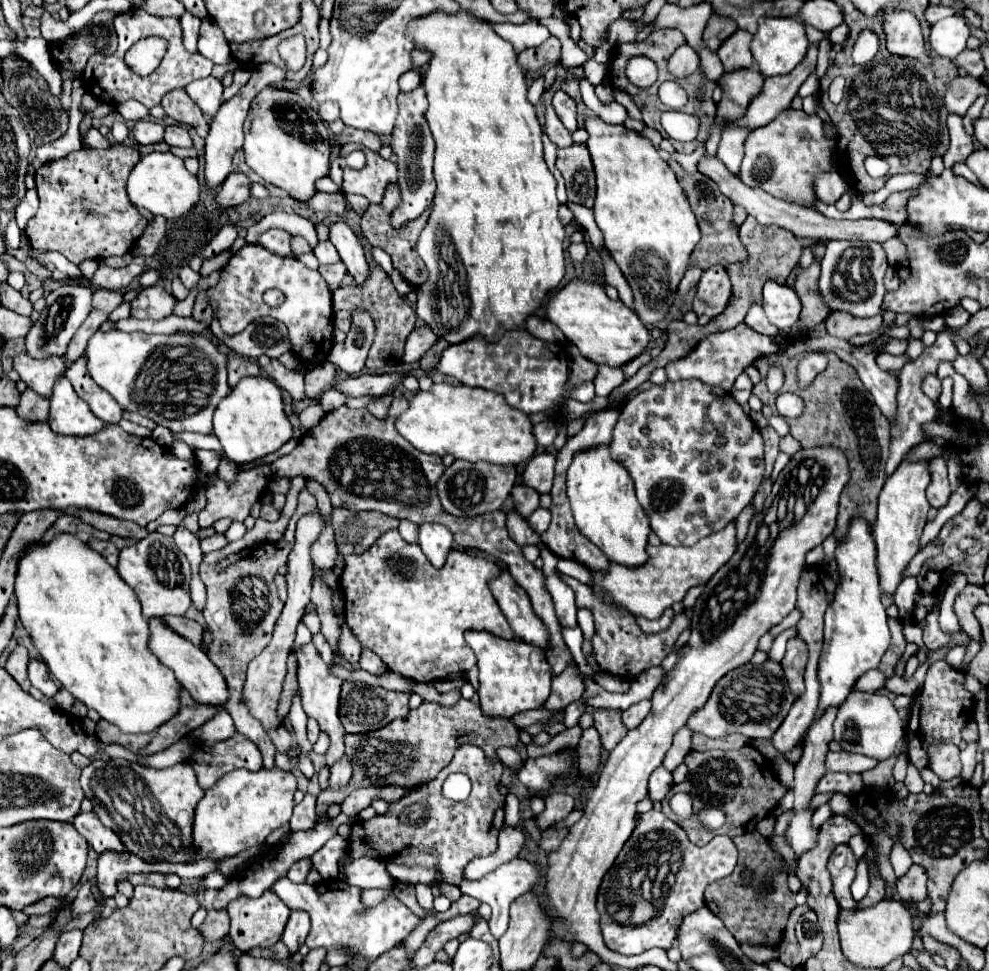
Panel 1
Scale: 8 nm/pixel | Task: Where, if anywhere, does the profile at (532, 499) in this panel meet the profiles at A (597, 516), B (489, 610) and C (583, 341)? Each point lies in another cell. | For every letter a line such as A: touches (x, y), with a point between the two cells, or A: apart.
A: apart
B: apart
C: apart

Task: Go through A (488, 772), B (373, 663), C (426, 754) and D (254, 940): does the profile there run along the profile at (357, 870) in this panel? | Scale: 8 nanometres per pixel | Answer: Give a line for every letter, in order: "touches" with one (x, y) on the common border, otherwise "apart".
A: touches (368, 858)
B: apart
C: apart
D: apart

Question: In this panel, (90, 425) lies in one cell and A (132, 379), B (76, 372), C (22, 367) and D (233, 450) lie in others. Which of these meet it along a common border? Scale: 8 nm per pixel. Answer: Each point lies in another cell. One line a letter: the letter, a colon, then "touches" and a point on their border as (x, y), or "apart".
A: apart
B: touches (84, 401)
C: touches (54, 386)
D: apart

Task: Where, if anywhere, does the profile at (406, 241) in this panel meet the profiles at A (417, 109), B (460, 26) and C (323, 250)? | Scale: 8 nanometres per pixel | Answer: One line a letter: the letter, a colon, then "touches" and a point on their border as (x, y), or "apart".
A: touches (395, 207)
B: touches (419, 255)
C: apart

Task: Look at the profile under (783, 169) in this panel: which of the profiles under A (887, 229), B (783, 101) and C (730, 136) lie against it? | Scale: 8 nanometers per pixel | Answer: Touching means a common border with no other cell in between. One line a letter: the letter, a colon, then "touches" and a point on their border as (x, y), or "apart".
A: touches (771, 194)
B: touches (772, 119)
C: touches (744, 152)

